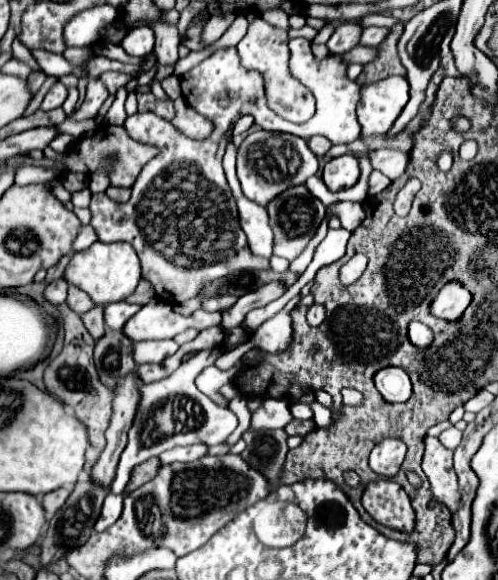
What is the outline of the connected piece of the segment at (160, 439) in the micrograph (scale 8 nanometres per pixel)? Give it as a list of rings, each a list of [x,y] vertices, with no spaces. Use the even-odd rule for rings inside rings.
[[[215,349],[201,351],[191,361],[183,363],[173,375],[169,375],[161,381],[155,381],[155,383],[143,383],[139,387],[141,399],[137,405],[133,425],[129,429],[129,443],[127,443],[125,451],[121,453],[115,479],[111,483],[113,493],[121,495],[125,489],[125,483],[129,481],[131,469],[135,465],[147,461],[149,457],[157,457],[163,451],[179,447],[179,445],[195,445],[195,443],[219,445],[237,429],[237,417],[233,415],[233,411],[213,405],[213,401],[209,401],[209,397],[205,397],[195,387],[195,375],[203,367],[213,365],[217,357],[219,357],[219,351],[215,351]],[[163,413],[167,413],[169,417],[165,419]]]

